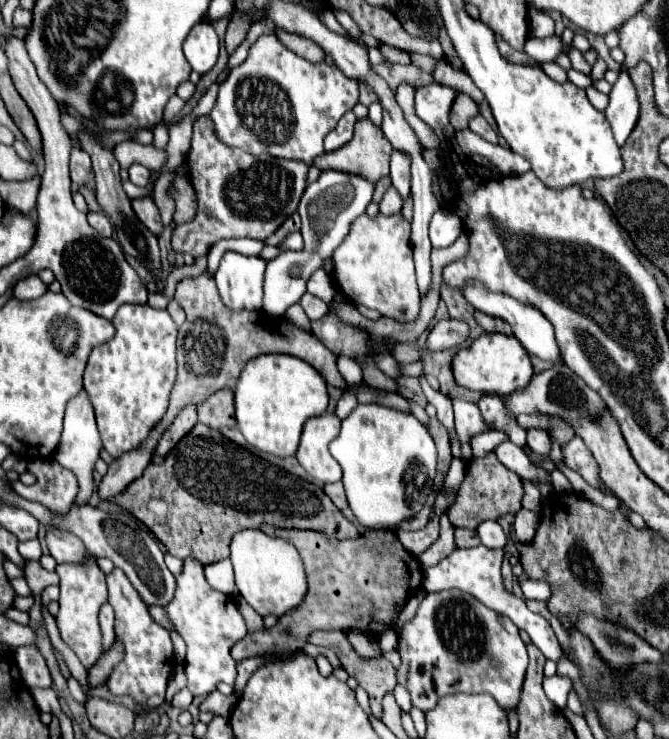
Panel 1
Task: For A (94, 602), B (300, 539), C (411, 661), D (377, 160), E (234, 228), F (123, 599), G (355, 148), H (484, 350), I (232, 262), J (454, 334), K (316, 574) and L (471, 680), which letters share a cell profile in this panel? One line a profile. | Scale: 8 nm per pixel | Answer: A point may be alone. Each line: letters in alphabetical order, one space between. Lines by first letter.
A
B K
C L
D G
E
F
H
I
J

